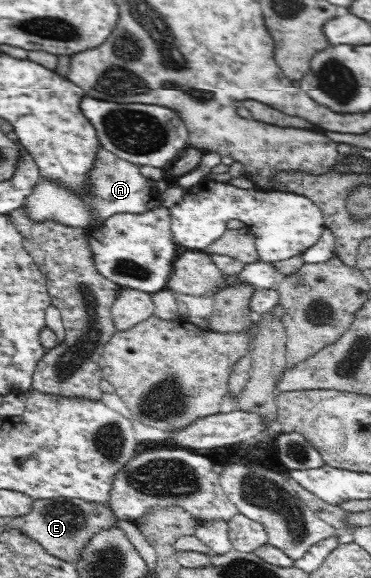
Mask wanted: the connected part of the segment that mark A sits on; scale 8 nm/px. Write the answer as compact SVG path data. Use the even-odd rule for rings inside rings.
M107 149L98 151L96 163L89 176L90 189L84 195L72 194L67 187L42 178L25 201L23 208L26 216L38 223L56 221L68 227L87 229L93 221L102 222L116 213L142 214L160 206L159 199L155 196L156 183L142 175L140 166L118 157Z

